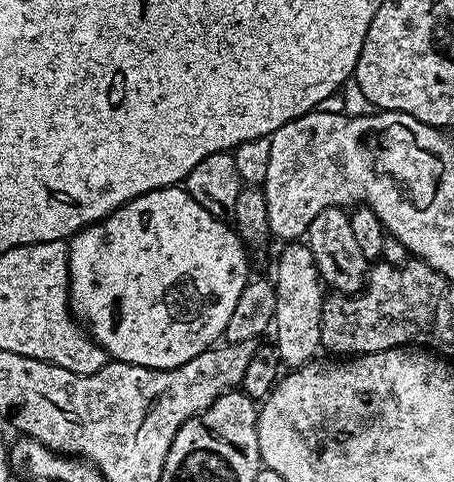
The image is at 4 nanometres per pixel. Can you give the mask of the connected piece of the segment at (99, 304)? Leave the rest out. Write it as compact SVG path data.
M181 185L155 189L151 193L143 193L127 201L119 209L112 211L107 218L77 232L72 239L68 240L67 246L69 249L69 305L74 316L84 324L92 339L104 349L110 360L150 367L156 371L175 369L191 361L191 357L199 357L199 353L208 351L214 346L224 336L227 321L231 317L231 312L235 310L235 301L239 301L239 293L243 293L246 283L251 279L248 259L250 256L240 236L226 220L216 219L203 209Z

